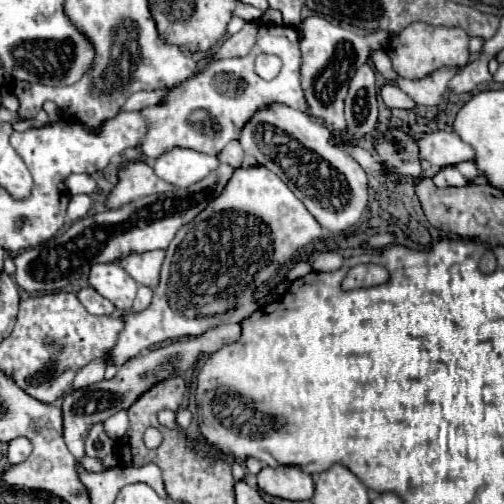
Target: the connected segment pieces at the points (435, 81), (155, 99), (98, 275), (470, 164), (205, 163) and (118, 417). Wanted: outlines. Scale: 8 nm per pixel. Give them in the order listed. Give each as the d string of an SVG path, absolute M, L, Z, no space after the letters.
M437 69L437 73L431 73L425 79L409 81L399 77L397 85L417 101L417 105L427 107L439 107L445 103L445 69Z
M163 87L163 89L153 89L153 91L139 91L139 93L129 97L129 101L125 103L125 109L127 111L137 111L137 109L143 109L143 107L157 105L167 97L169 91L173 91L173 87Z
M115 263L93 265L89 273L89 283L99 295L109 299L117 309L131 311L133 299L137 295L137 283L133 281L133 277L129 277L129 273L123 267Z
M463 161L461 165L455 165L459 171L461 171L461 175L467 179L467 181L473 181L473 179L477 179L477 177L485 177L485 173L479 169L479 165L475 163L475 161Z
M175 147L155 159L155 175L175 187L189 187L205 179L219 165L217 157Z
M121 411L121 413L115 413L113 417L109 417L109 419L103 423L103 429L105 429L105 433L107 433L113 441L121 439L121 437L125 435L125 431L127 431L127 411Z

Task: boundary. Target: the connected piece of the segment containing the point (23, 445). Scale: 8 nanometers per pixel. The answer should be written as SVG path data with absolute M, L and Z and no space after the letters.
M17 437L17 439L13 439L13 441L9 443L9 449L7 449L7 461L9 461L9 465L19 465L19 463L23 463L29 455L31 455L29 439Z

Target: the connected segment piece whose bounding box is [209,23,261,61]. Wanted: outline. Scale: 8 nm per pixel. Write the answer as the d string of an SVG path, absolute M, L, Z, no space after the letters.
M245 23L245 27L235 33L235 35L229 35L221 47L217 51L213 51L209 57L211 61L219 61L219 59L227 59L227 57L241 57L241 55L247 55L253 47L253 41L255 41L255 33L259 29L261 23Z

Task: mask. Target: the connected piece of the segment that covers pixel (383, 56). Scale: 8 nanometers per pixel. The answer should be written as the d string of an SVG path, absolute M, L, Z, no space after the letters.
M375 51L371 55L371 61L375 65L375 69L385 77L385 79L391 79L391 75L387 75L387 71L391 73L391 61L389 61L389 55L385 51Z

